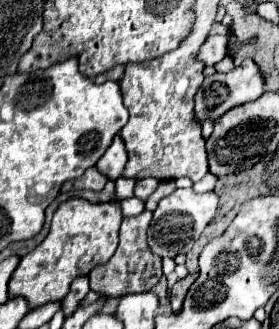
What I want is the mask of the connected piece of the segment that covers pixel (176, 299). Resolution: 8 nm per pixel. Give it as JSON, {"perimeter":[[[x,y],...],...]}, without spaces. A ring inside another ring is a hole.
{"perimeter":[[[189,273],[185,279],[181,279],[181,281],[177,281],[177,283],[173,285],[173,289],[171,289],[171,307],[173,307],[175,313],[181,311],[183,299],[185,299],[185,295],[187,295],[187,291],[189,291],[189,287],[193,285],[195,279],[197,279],[197,275],[195,275],[195,273]]]}

